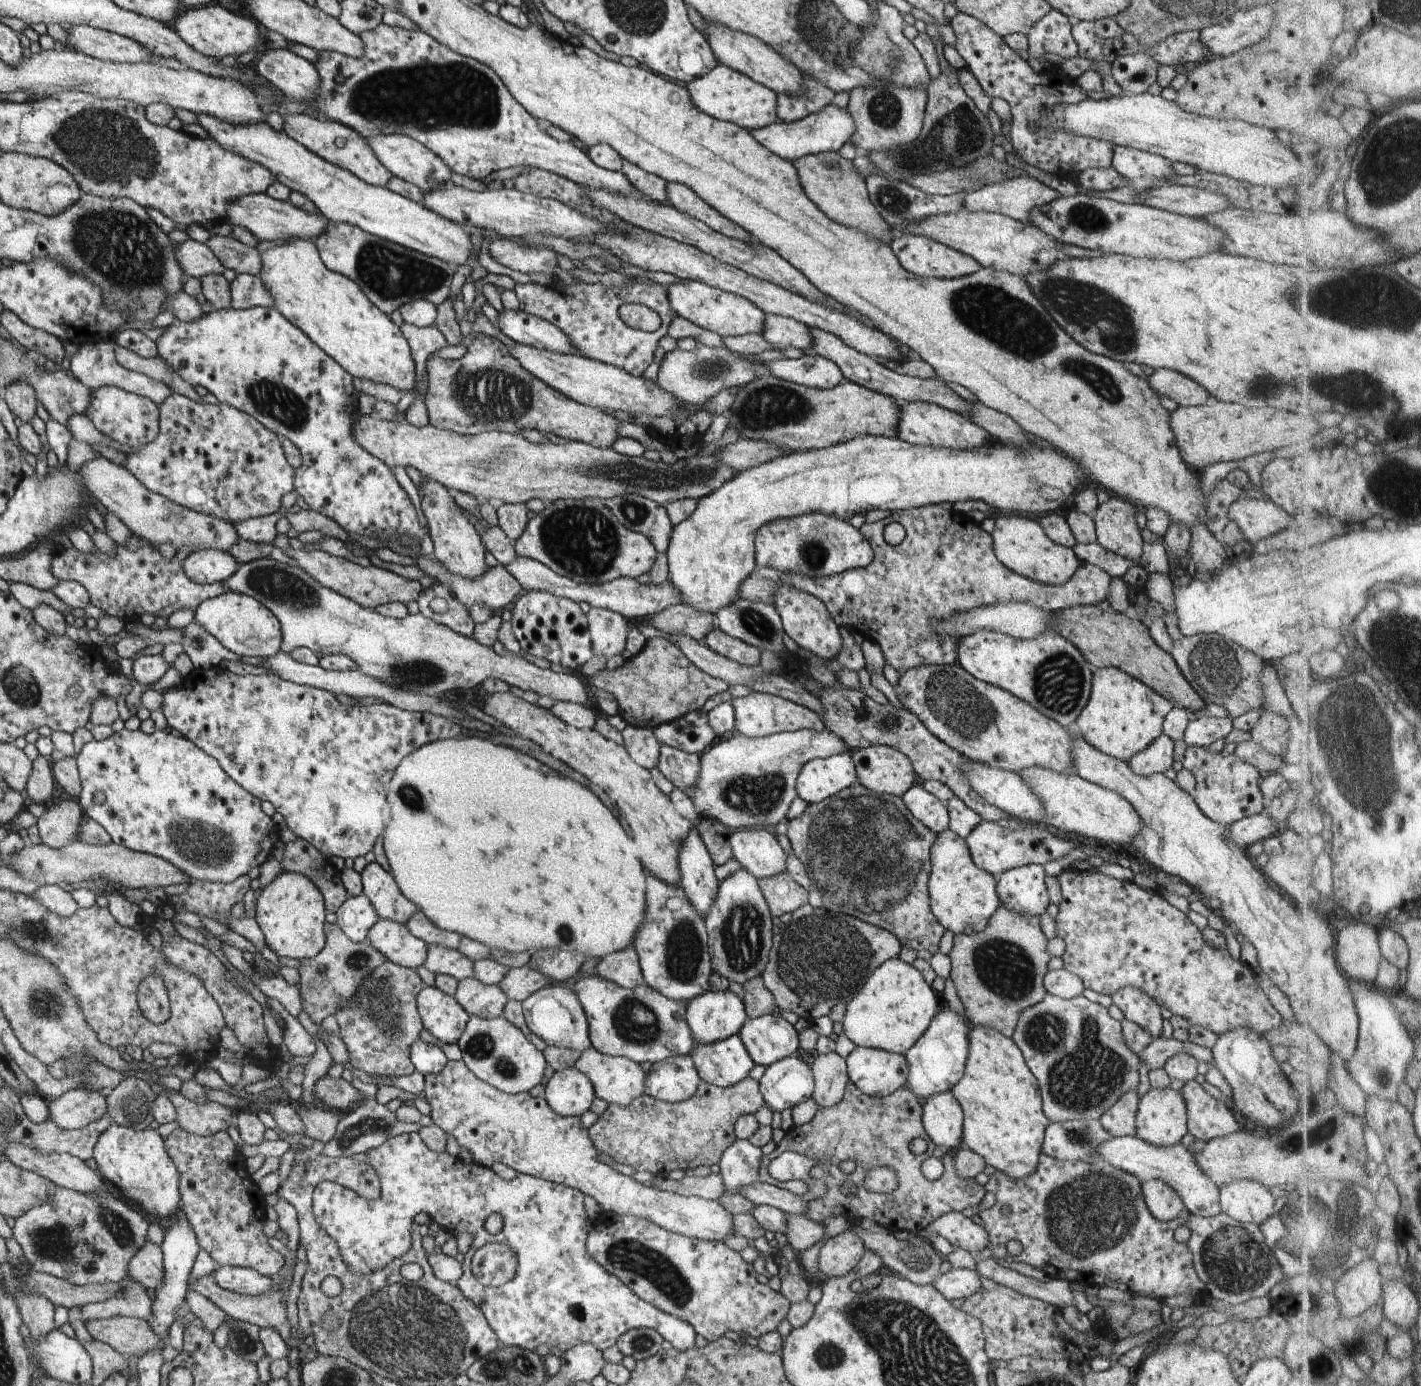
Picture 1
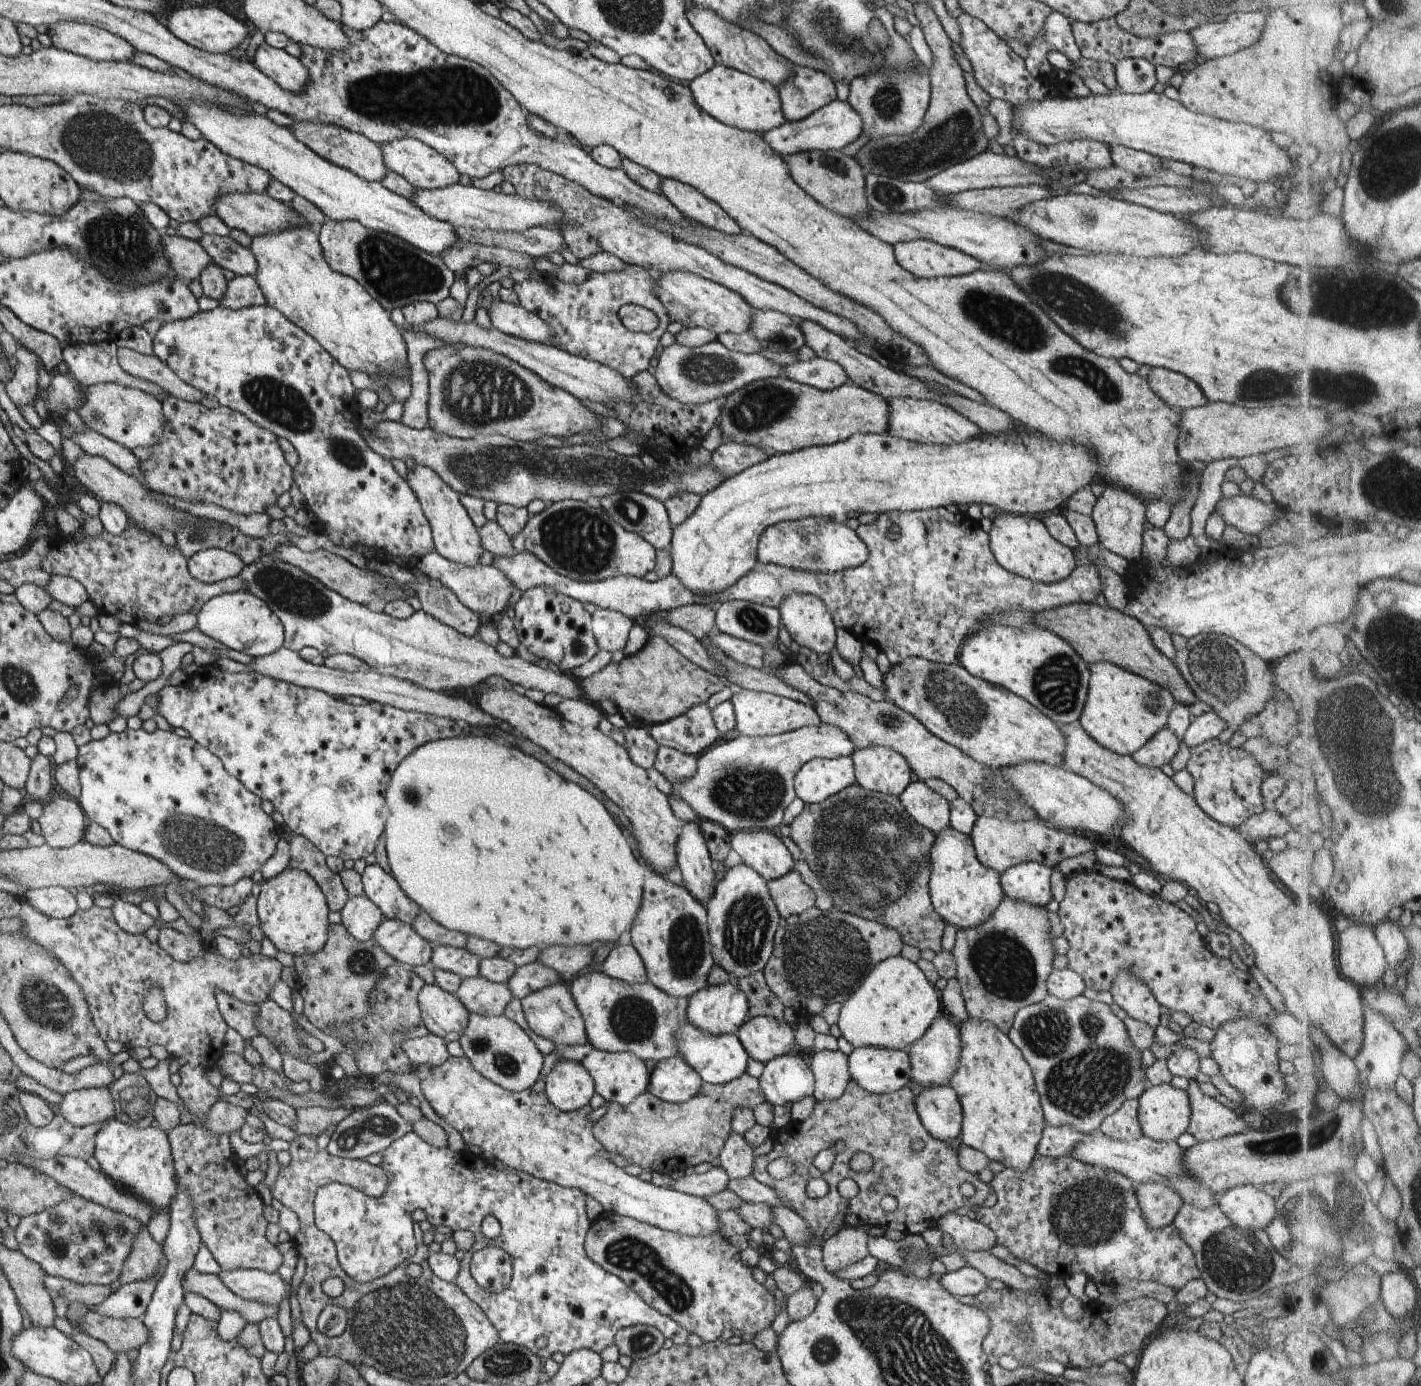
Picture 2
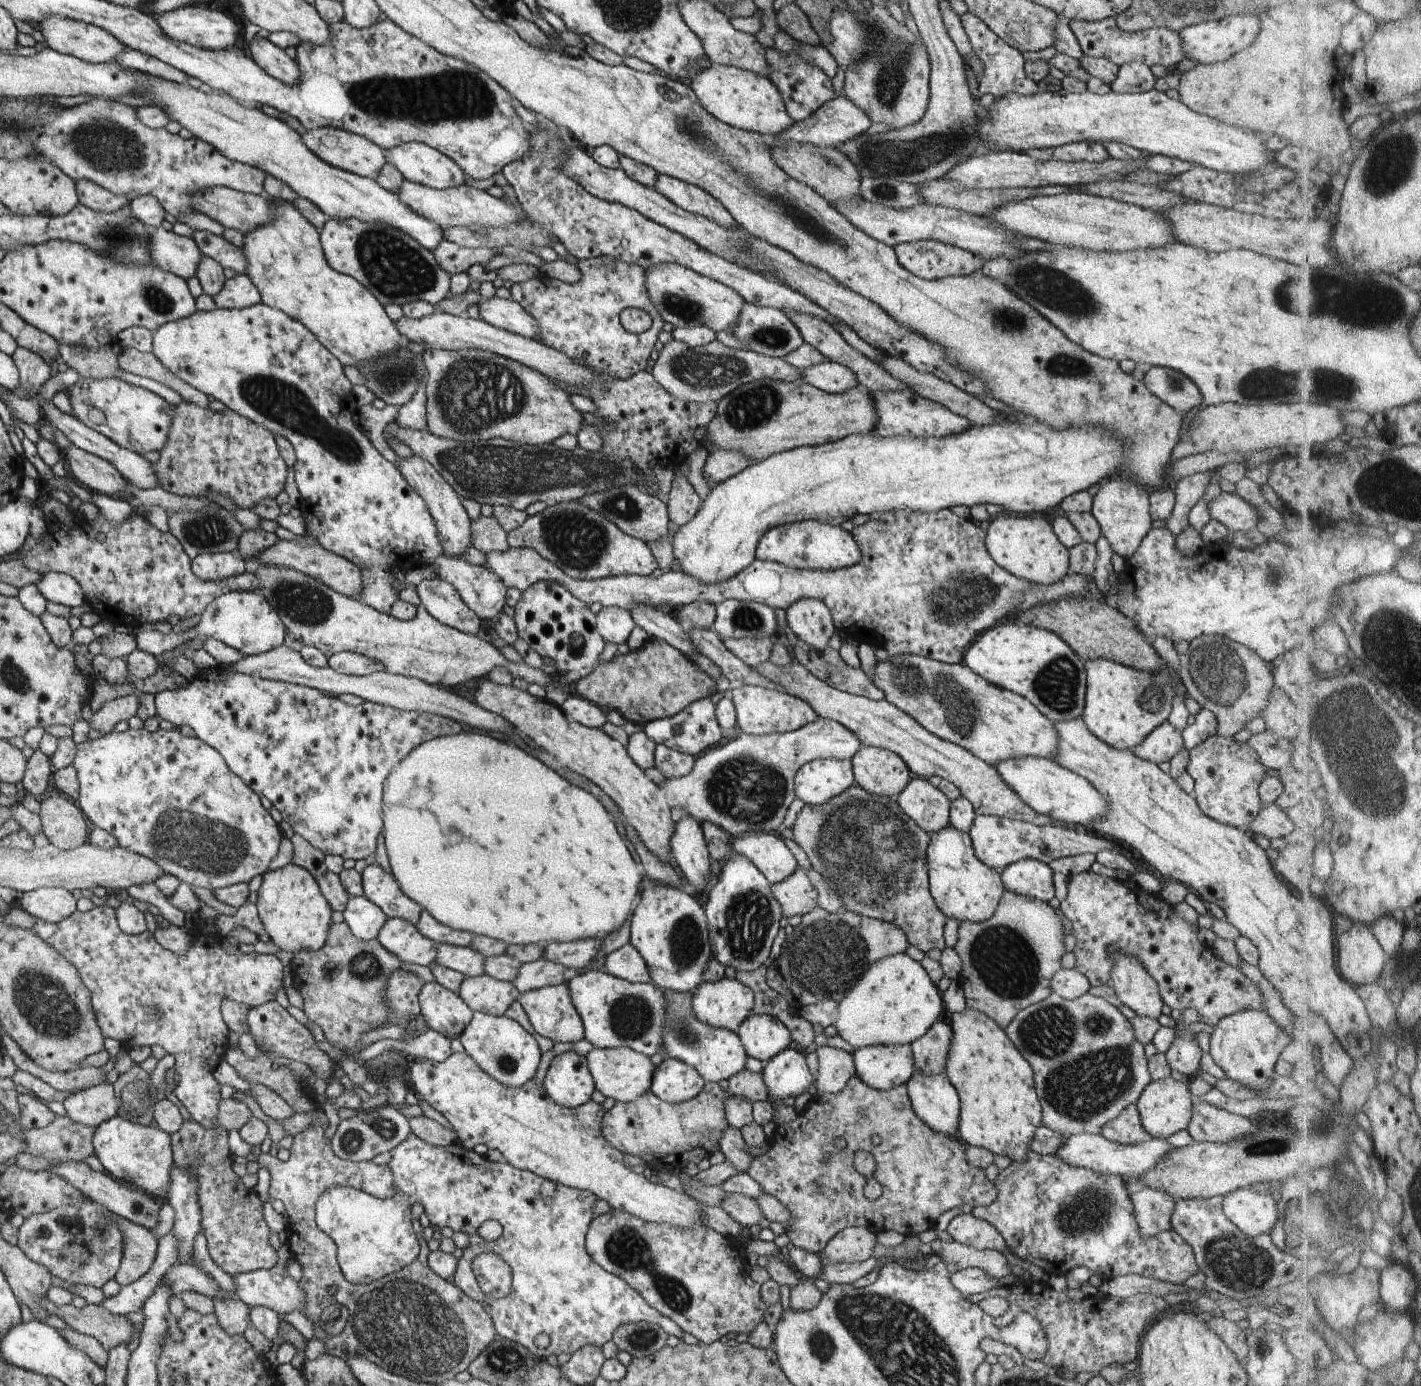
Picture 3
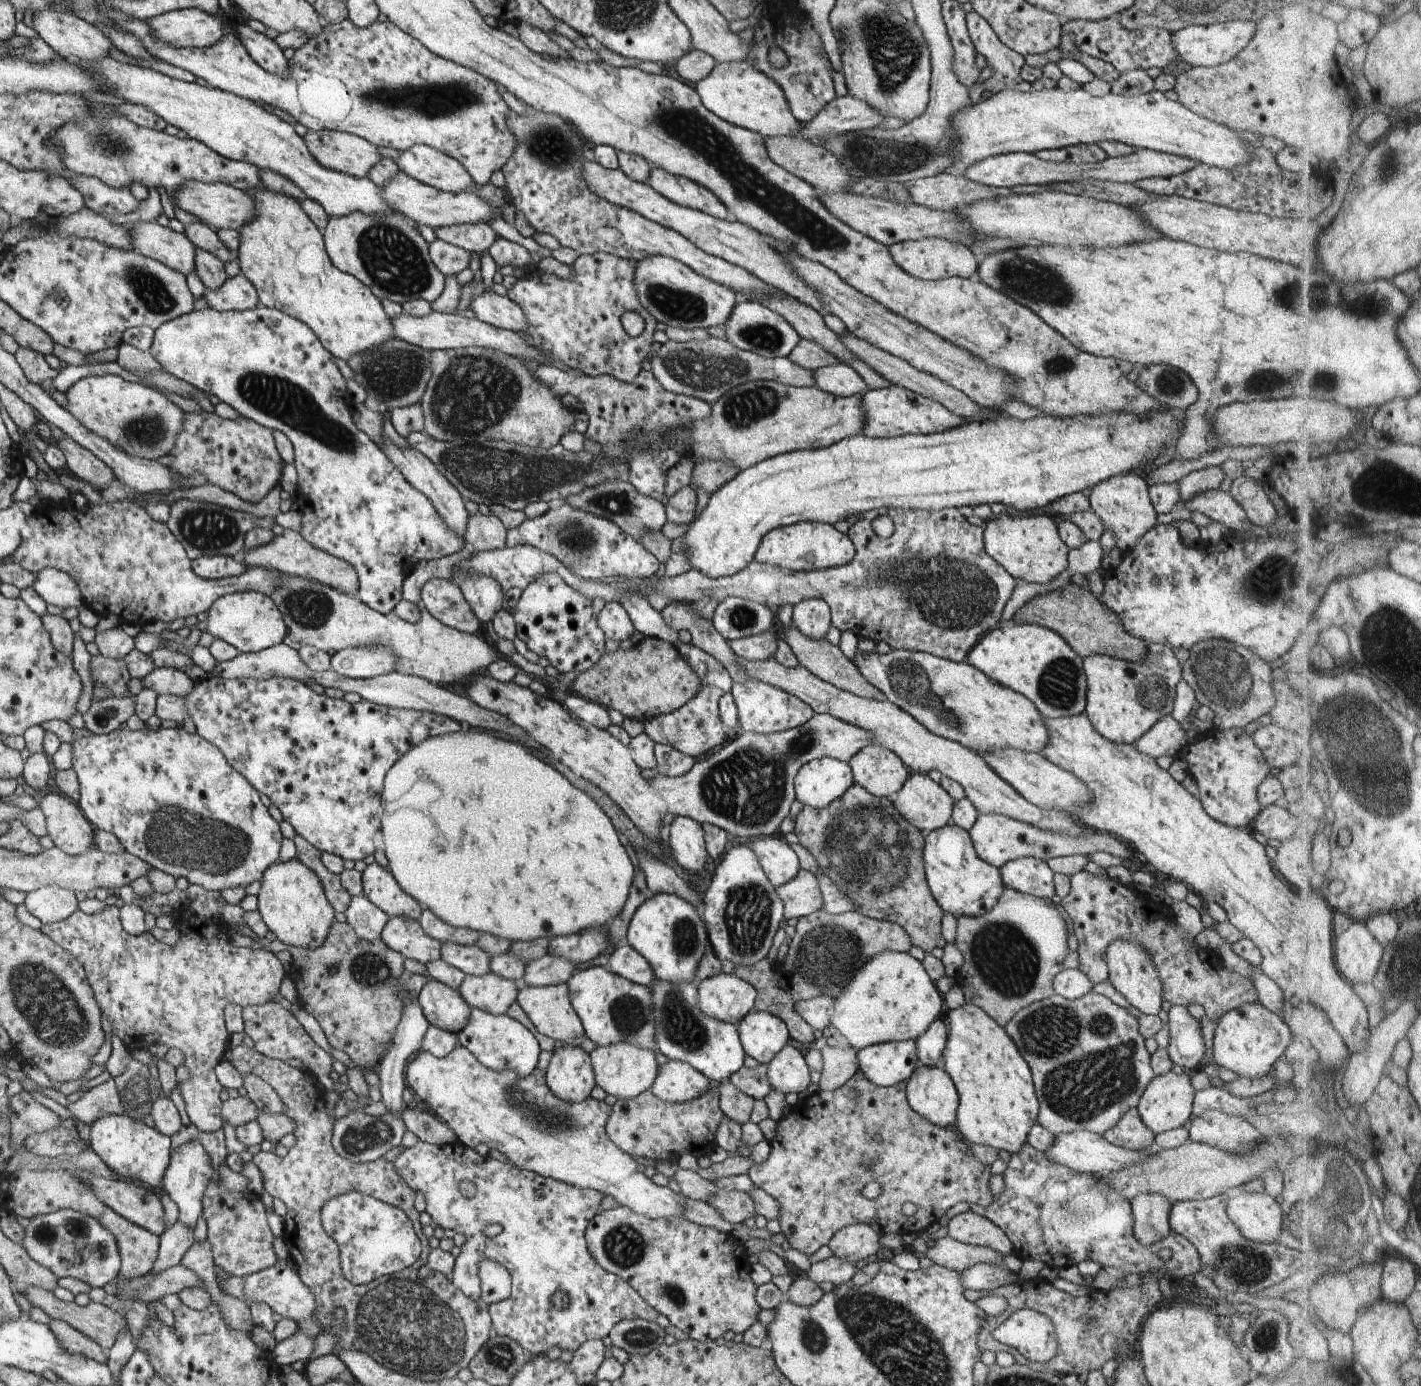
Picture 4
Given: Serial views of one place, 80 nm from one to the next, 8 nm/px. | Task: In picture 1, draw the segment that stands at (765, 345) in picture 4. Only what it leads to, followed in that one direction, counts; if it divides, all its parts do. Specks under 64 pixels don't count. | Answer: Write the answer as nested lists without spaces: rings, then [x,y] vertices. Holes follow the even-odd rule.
[[[765,314],[761,335],[768,344],[780,351],[788,347],[804,350],[813,346],[809,327],[792,317]]]

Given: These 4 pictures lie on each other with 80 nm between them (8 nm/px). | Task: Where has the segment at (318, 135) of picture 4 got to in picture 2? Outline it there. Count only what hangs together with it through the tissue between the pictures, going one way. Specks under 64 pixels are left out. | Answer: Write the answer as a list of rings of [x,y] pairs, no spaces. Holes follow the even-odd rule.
[[[292,122],[293,133],[301,139],[310,150],[321,155],[323,159],[329,160],[336,166],[344,167],[354,171],[360,178],[369,181],[381,181],[387,173],[384,152],[378,143],[372,142],[366,135],[349,131],[344,127],[327,125],[322,123],[298,123]]]

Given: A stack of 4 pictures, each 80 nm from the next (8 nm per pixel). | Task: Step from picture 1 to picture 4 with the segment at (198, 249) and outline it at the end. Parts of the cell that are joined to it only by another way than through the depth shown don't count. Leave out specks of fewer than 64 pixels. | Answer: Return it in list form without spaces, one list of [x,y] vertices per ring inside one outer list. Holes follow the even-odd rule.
[[[157,221],[128,225],[131,248],[187,275],[195,270],[196,247],[184,233],[174,232]]]

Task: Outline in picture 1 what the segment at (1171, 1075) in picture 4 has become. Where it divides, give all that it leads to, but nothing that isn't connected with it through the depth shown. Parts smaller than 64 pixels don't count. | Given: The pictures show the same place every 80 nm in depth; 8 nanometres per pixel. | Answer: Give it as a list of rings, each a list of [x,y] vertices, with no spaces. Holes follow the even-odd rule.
[[[1172,1088],[1150,1090],[1139,1100],[1136,1138],[1154,1146],[1180,1144],[1187,1130],[1186,1104]]]

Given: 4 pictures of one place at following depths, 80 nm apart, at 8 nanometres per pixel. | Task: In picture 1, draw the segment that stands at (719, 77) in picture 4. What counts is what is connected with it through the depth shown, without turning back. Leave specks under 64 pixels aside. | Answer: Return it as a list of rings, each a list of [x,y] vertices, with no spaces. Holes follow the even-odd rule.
[[[717,64],[708,74],[689,82],[686,88],[689,90],[692,102],[699,110],[719,121],[737,124],[749,131],[763,129],[780,122],[777,115],[778,94],[767,86],[727,66]]]

